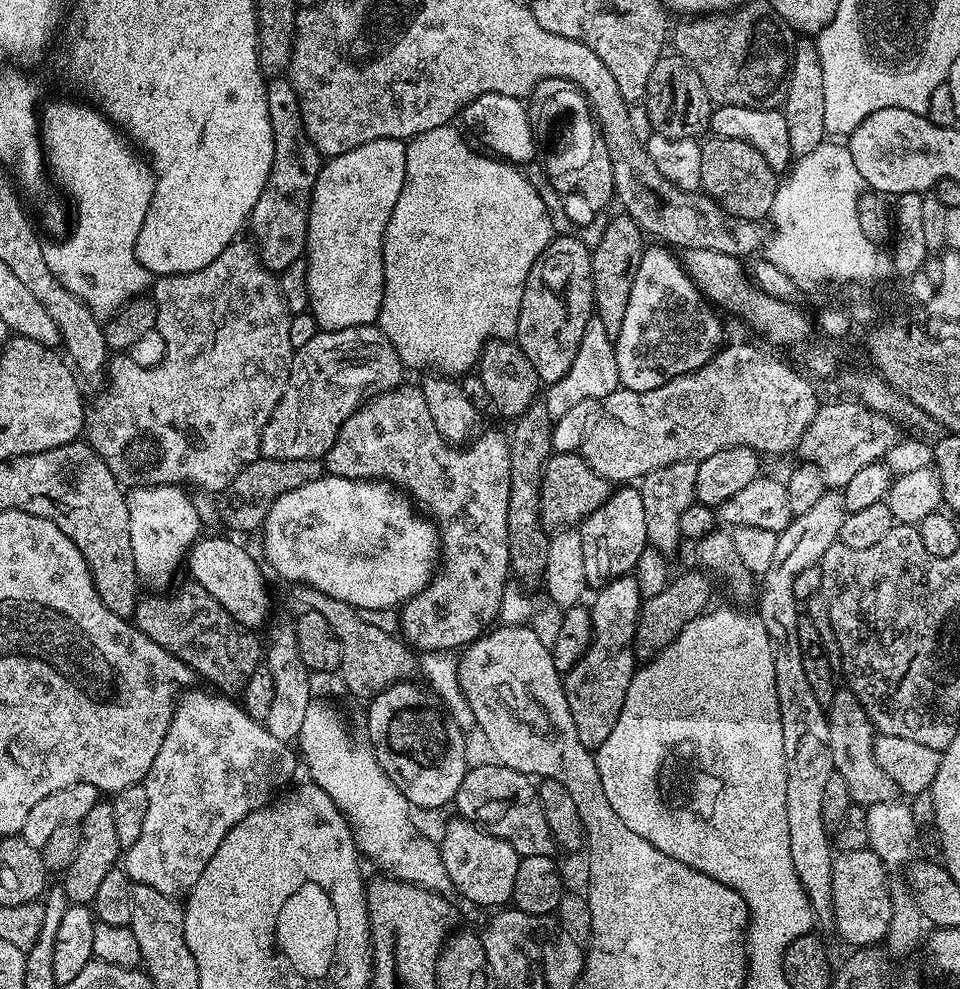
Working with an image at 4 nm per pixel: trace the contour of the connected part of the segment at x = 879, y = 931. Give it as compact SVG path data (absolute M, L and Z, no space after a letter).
M869 847L836 852L832 857L832 920L837 934L851 946L877 945L888 931L890 911L885 908L890 895L884 885L888 880L884 868L885 861Z

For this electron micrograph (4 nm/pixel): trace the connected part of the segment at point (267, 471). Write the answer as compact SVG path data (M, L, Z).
M261 458L245 466L230 482L230 486L222 493L224 505L218 508L219 519L224 519L236 532L252 532L263 529L264 519L269 510L282 498L284 494L292 490L298 490L306 486L308 482L314 482L319 476L325 475L326 468L320 460L302 458L301 460L269 460Z

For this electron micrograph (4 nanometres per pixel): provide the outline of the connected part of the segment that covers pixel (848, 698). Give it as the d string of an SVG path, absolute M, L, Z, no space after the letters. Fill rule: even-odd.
M847 686L837 687L834 698L826 706L828 713L828 745L832 755L832 767L846 782L846 790L850 790L853 804L877 804L897 799L898 789L894 778L882 771L882 766L874 762L872 742L874 729L872 720L866 714L862 702Z

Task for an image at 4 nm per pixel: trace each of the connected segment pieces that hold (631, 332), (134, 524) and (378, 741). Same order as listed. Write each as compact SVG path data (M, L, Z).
M648 246L644 249L644 257L638 266L638 274L634 274L630 302L626 302L626 319L622 322L622 330L614 338L618 378L621 385L639 392L654 390L682 374L690 374L706 366L715 358L716 353L725 343L724 328L716 317L717 309L700 291L700 285L688 275L681 257L667 247L656 247L660 248Z
M167 484L166 486L150 486L149 488L133 488L127 493L130 510L130 546L134 550L134 566L136 575L141 578L149 576L152 580L164 584L185 563L193 544L201 539L202 521L193 497L187 496L183 487Z
M416 682L391 684L386 690L371 697L369 704L372 705L368 708L367 743L376 753L376 761L382 766L386 778L398 786L398 790L416 810L451 805L458 794L458 786L462 786L462 778L470 767L468 752L464 749L465 729L459 728L444 705L438 702L427 687L424 688L419 688Z

